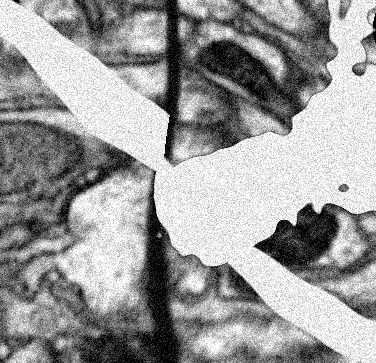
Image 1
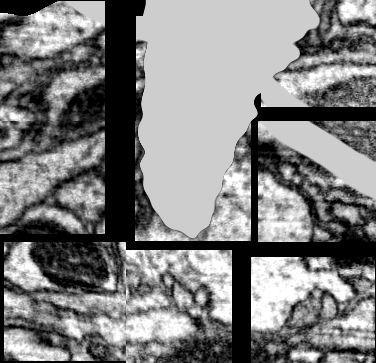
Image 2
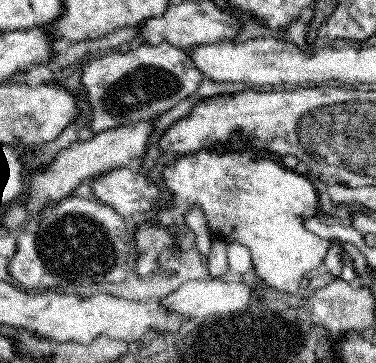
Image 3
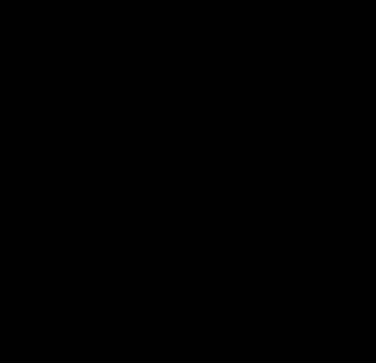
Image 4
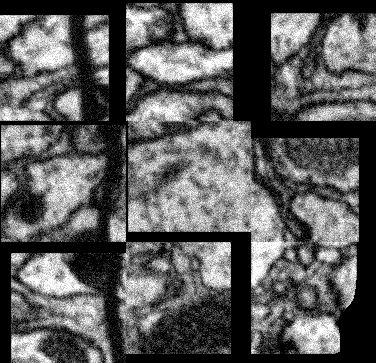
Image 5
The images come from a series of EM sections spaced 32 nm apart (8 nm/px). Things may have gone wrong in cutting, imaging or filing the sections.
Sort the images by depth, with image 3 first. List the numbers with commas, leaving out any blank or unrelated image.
3, 1, 2, 5

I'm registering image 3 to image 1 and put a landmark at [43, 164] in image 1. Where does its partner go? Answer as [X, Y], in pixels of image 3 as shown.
[333, 144]

